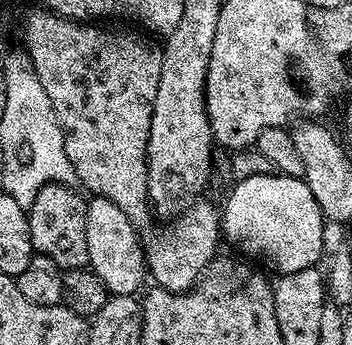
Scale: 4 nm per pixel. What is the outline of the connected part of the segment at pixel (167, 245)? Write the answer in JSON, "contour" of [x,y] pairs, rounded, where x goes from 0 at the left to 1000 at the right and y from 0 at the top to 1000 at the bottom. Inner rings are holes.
{"contour":[[[557,577],[543,586],[509,623],[491,626],[483,646],[457,675],[443,675],[415,699],[415,742],[420,751],[420,786],[435,814],[452,835],[472,838],[486,849],[523,849],[531,838],[565,814],[568,800],[591,783],[591,765],[611,757],[619,742],[625,704],[631,707],[628,620],[591,583]]]}

